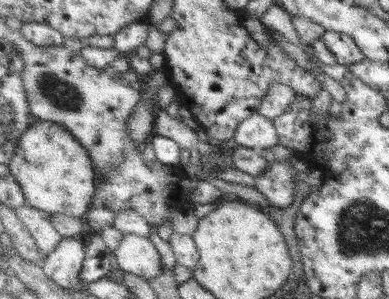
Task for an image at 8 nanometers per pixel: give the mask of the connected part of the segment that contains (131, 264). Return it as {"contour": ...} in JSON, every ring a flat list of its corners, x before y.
{"contour":[[125,234,119,248,115,250,115,266,125,273,143,277,147,282,161,273,161,254,155,244,138,234]]}

